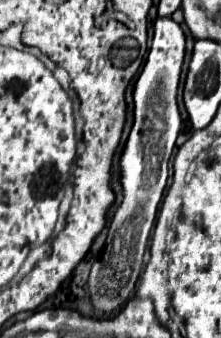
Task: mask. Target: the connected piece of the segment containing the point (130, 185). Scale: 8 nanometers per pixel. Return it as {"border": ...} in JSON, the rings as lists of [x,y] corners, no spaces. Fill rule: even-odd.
{"border":[[[157,18],[153,46],[133,90],[135,118],[129,140],[125,144],[125,152],[121,156],[123,202],[109,224],[105,248],[101,256],[95,260],[89,274],[91,304],[95,312],[101,316],[117,312],[133,296],[137,282],[141,278],[143,254],[167,184],[169,158],[173,154],[181,130],[177,90],[179,90],[183,60],[185,60],[185,34],[181,26],[173,18]]]}

